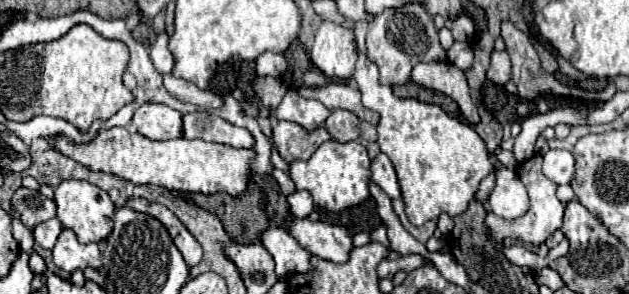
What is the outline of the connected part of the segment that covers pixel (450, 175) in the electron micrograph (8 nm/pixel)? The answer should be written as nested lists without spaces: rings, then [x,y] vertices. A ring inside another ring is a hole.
[[[359,49],[353,79],[363,95],[363,105],[381,115],[377,125],[377,143],[397,171],[405,213],[411,223],[423,225],[429,219],[437,219],[443,211],[451,217],[463,213],[481,179],[495,171],[485,141],[475,133],[475,129],[449,117],[439,105],[395,97],[391,87],[379,83],[377,65],[373,65]]]

